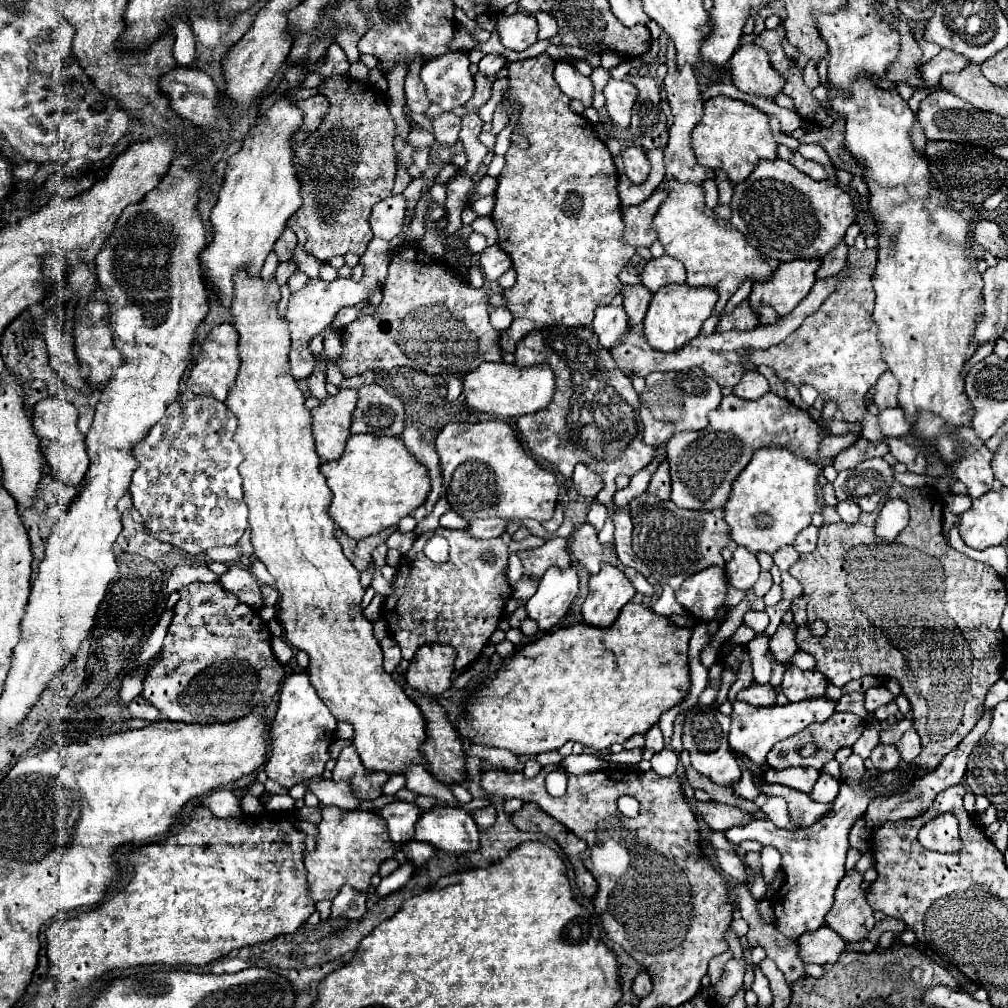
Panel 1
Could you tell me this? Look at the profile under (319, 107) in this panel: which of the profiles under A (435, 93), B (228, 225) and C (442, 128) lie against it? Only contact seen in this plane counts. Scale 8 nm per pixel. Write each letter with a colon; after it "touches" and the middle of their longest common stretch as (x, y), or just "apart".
A: apart
B: touches (303, 114)
C: apart

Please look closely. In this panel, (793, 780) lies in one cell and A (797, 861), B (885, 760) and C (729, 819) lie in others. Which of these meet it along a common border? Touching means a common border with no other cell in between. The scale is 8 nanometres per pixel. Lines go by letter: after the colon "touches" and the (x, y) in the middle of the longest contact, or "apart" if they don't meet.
A: apart
B: apart
C: apart

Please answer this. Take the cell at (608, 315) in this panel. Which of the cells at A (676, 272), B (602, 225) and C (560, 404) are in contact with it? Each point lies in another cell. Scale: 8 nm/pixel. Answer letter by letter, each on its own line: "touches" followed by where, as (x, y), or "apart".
A: apart
B: touches (594, 312)
C: touches (598, 339)

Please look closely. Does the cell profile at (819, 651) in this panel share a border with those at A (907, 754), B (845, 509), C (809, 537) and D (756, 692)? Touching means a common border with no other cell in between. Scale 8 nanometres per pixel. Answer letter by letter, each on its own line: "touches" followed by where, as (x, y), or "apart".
A: touches (920, 744)
B: touches (853, 522)
C: touches (815, 546)
D: apart

